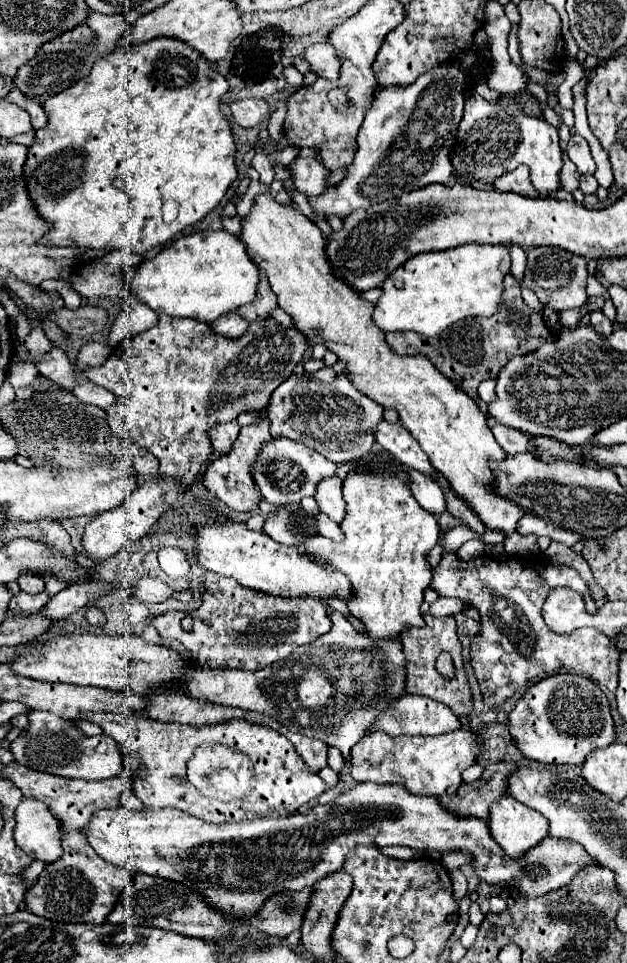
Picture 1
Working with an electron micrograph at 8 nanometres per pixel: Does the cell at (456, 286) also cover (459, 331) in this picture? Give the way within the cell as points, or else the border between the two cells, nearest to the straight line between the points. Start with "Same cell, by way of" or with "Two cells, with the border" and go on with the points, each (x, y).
Two cells, with the border (420, 334), (435, 337), (444, 332), (448, 327), (451, 327), (455, 322), (472, 317), (491, 317), (498, 311)

